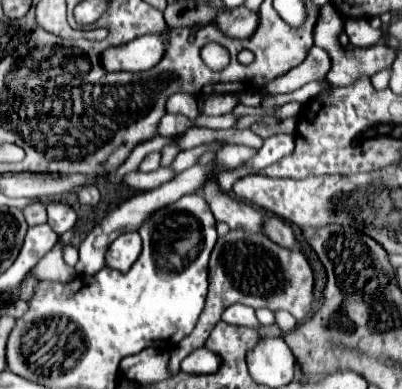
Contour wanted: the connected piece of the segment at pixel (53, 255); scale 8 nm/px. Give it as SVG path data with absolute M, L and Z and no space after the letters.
M79 224L73 226L73 230L61 234L59 240L57 240L57 244L53 246L53 250L51 250L49 254L45 254L45 258L41 258L41 262L33 268L33 272L35 272L35 276L37 276L39 280L71 282L71 280L77 276L75 268L65 266L65 262L63 262L63 252L61 252L61 250L65 250L65 246L71 244L71 240L73 240L73 236L75 236L77 230L79 230Z

